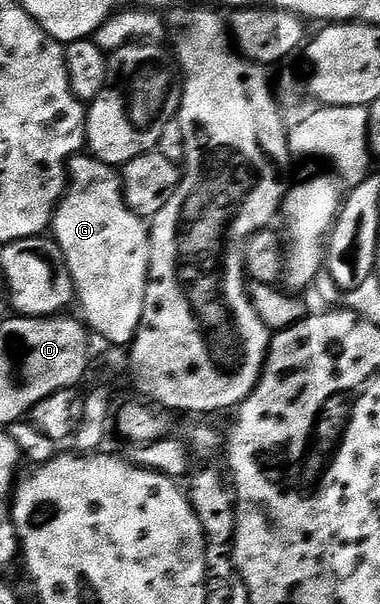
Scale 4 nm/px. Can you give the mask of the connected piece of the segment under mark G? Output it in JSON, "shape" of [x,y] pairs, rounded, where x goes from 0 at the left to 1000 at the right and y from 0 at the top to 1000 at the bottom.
{"shape":[[[237,255],[189,258],[182,267],[182,303],[166,328],[145,348],[139,396],[155,406],[168,434],[197,475],[203,510],[218,515],[216,528],[255,558],[284,563],[292,573],[334,573],[355,561],[371,533],[371,513],[382,507],[382,474],[397,425],[397,386],[379,359],[366,358],[334,338],[324,325],[316,286],[295,273],[250,263]]]}

